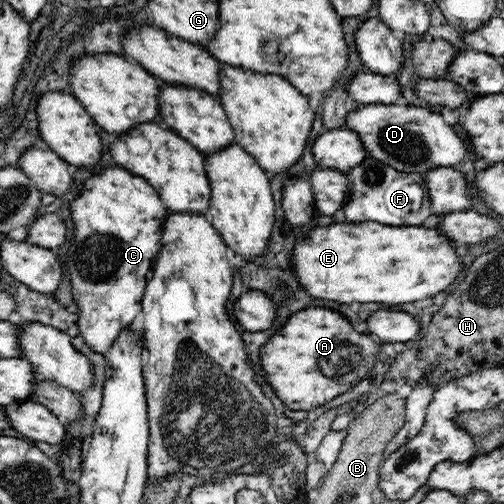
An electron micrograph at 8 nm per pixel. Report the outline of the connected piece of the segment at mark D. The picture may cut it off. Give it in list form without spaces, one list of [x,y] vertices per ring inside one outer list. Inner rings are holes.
[[[367,104],[353,110],[345,128],[355,130],[362,138],[370,157],[402,172],[422,175],[434,168],[458,166],[468,152],[468,144],[456,127],[447,124],[442,114],[426,107],[407,104]]]

